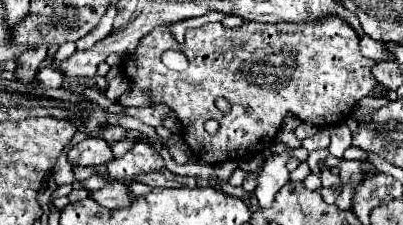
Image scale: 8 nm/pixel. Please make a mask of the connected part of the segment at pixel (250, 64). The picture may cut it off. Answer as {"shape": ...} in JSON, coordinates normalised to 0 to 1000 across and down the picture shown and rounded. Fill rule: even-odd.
{"shape":[[[809,71],[794,89],[734,107],[605,98],[591,124],[556,124],[546,98],[536,98],[467,133],[452,196],[427,160],[417,116],[392,116],[362,169],[352,169],[333,240],[308,249],[303,311],[308,338],[323,347],[347,400],[372,409],[372,444],[382,462],[412,462],[442,507],[442,533],[452,551],[452,613],[476,658],[476,684],[486,702],[516,729],[541,729],[556,711],[596,711],[615,684],[635,684],[665,658],[680,622],[680,587],[695,578],[700,533],[715,498],[730,498],[730,516],[739,516],[749,542],[779,560],[824,560],[864,524],[893,436],[938,427],[938,356],[923,338],[923,293],[933,276],[893,240],[888,187],[893,160],[844,71]],[[407,222],[447,222],[452,240],[462,240],[467,302],[457,320],[417,311],[397,276]],[[541,427],[571,444],[571,498],[556,507],[536,480]],[[511,533],[546,542],[536,596],[511,596]]]}

